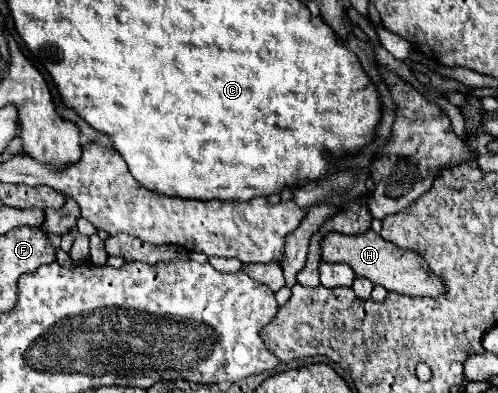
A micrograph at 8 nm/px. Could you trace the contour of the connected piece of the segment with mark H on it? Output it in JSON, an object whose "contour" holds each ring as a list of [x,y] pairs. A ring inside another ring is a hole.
{"contour":[[[369,229],[365,235],[341,235],[329,233],[321,243],[321,257],[333,263],[347,263],[357,277],[369,279],[373,285],[383,285],[387,291],[395,291],[401,295],[423,295],[423,297],[439,297],[445,293],[443,279],[435,275],[427,261],[415,251],[403,251],[393,243],[385,241],[379,233]]]}

